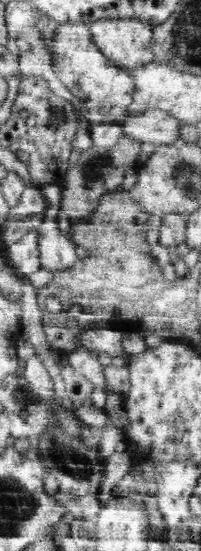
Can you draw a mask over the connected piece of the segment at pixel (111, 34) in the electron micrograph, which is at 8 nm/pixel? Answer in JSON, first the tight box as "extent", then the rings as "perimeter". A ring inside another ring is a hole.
{"extent":[88,18,157,69],"perimeter":[[[102,18],[88,24],[91,41],[108,59],[116,62],[118,67],[132,67],[134,69],[157,63],[153,52],[153,25],[142,20],[120,18]]]}

